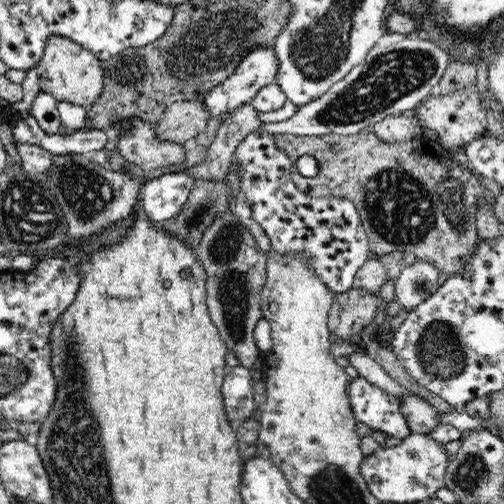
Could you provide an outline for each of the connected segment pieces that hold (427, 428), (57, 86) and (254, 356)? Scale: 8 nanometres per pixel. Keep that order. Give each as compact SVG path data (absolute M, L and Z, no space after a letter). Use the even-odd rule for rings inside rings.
M410 393L399 400L400 411L406 419L412 433L429 434L440 424L439 412L428 404L428 400L418 394Z
M52 35L46 39L37 68L41 92L51 94L58 102L67 100L84 106L88 111L104 88L105 73L101 68L101 61L90 50L64 36Z
M230 210L214 218L194 251L207 275L206 301L209 315L226 347L233 351L240 365L251 370L262 356L255 344L253 331L258 320L263 317L261 298L267 278L267 255L263 254L256 239Z

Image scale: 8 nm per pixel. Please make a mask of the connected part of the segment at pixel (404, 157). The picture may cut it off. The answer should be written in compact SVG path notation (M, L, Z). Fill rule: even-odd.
M422 126L420 130L422 134L397 143L380 140L367 130L352 136L276 134L275 141L289 157L291 177L300 192L316 198L349 198L355 204L367 232L370 251L379 257L394 251L408 251L434 264L439 272L454 276L462 272L465 258L475 249L479 240L475 217L478 202L483 200L493 209L496 195L486 189L472 173L462 169L438 140L424 135ZM304 154L314 156L318 162L319 171L315 177L304 177L296 168L296 160Z

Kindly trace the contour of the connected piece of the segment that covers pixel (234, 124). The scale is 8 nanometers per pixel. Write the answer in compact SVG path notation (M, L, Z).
M251 103L235 108L221 124L214 141L207 147L207 157L204 157L200 164L181 171L190 173L194 180L224 180L229 173L237 146L250 132L257 130L264 123L257 114Z

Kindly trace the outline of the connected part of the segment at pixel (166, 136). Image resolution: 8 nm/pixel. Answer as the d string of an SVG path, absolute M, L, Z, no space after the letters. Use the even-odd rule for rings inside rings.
M200 99L178 101L169 104L164 116L154 124L154 135L160 141L172 141L187 147L206 130L210 118Z

